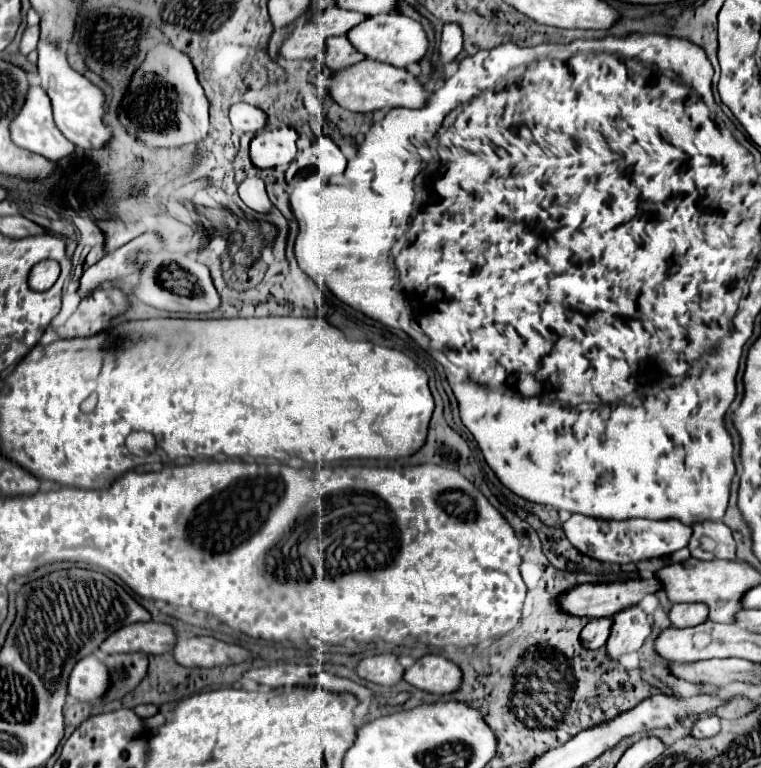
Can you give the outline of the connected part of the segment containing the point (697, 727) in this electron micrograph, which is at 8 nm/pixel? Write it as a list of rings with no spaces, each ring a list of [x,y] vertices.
[[[706,715],[706,717],[700,717],[696,719],[694,723],[694,729],[692,729],[692,735],[702,739],[702,737],[712,737],[720,731],[720,719],[716,715]]]

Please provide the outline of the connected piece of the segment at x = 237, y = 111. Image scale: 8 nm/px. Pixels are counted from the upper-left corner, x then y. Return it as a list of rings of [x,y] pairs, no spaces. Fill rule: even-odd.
[[[236,103],[230,109],[230,121],[232,121],[232,127],[240,133],[246,133],[246,131],[258,133],[268,125],[268,115],[254,105]]]

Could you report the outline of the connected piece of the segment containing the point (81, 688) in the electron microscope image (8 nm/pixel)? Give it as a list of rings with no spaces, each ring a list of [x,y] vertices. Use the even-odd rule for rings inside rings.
[[[96,655],[78,661],[68,681],[68,695],[92,703],[100,701],[104,691],[108,691],[108,667]]]

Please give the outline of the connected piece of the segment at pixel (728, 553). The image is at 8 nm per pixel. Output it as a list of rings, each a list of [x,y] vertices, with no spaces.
[[[704,521],[692,525],[694,535],[688,543],[692,557],[710,559],[736,559],[736,541],[732,529],[724,521]]]

